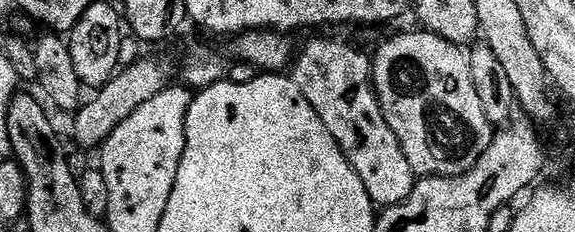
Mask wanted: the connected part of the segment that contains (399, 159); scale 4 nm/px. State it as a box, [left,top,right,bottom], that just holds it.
[293,38,417,207]

